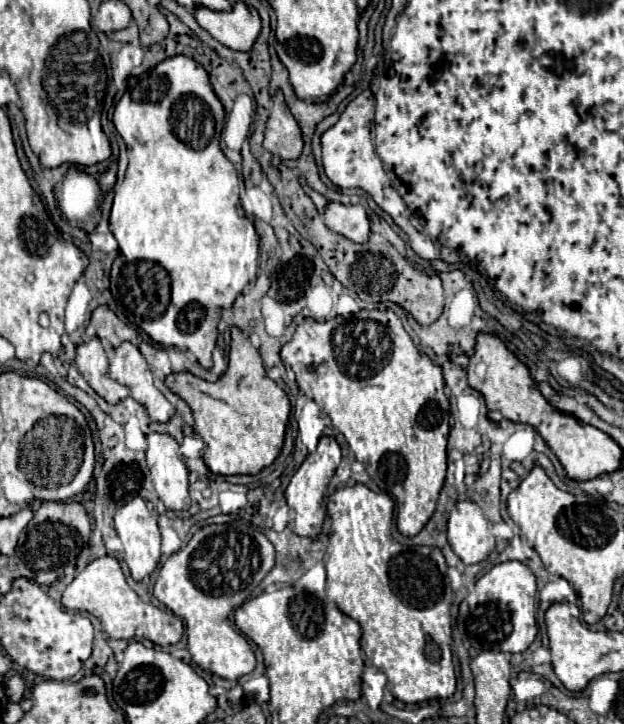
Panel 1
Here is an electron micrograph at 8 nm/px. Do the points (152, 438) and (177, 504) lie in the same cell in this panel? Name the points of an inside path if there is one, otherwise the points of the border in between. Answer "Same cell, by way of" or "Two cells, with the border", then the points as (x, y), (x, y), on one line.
Same cell, by way of (175, 495)

